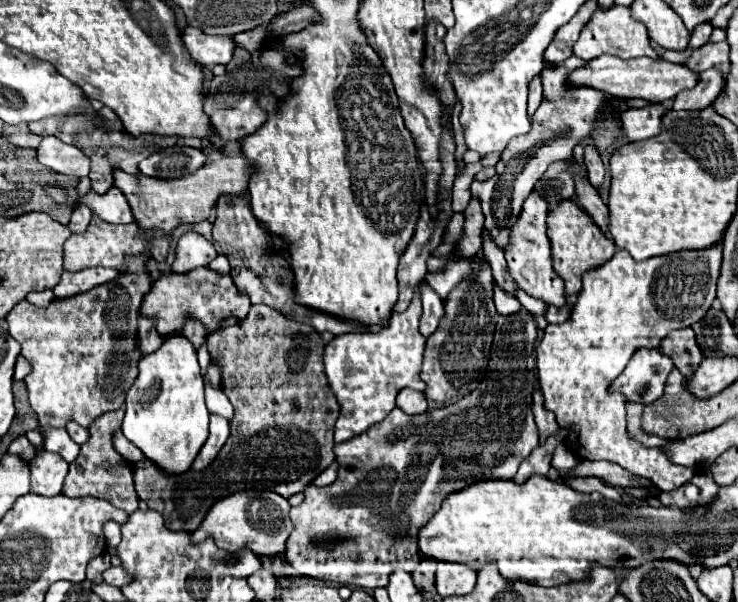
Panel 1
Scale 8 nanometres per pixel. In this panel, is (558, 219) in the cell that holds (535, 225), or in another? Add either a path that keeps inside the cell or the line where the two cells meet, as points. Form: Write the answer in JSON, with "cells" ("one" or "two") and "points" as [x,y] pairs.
{"cells":"two","points":[[550,208],[546,222],[547,235],[551,242],[553,267],[557,275],[562,277],[566,296],[570,299]]}

